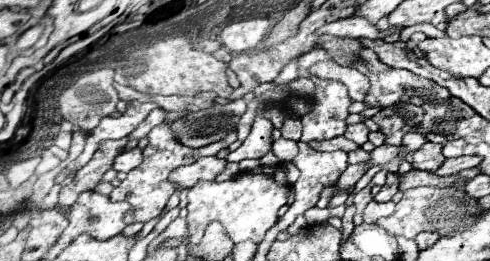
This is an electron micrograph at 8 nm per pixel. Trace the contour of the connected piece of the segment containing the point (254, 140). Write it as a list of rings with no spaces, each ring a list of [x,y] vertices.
[[[259,107],[259,113],[255,117],[255,123],[253,123],[253,129],[251,129],[249,137],[241,143],[239,149],[229,153],[227,161],[239,163],[241,159],[261,159],[267,151],[271,151],[271,131],[273,131],[273,125],[271,125],[271,121],[267,121],[263,117],[261,109],[263,107]]]

